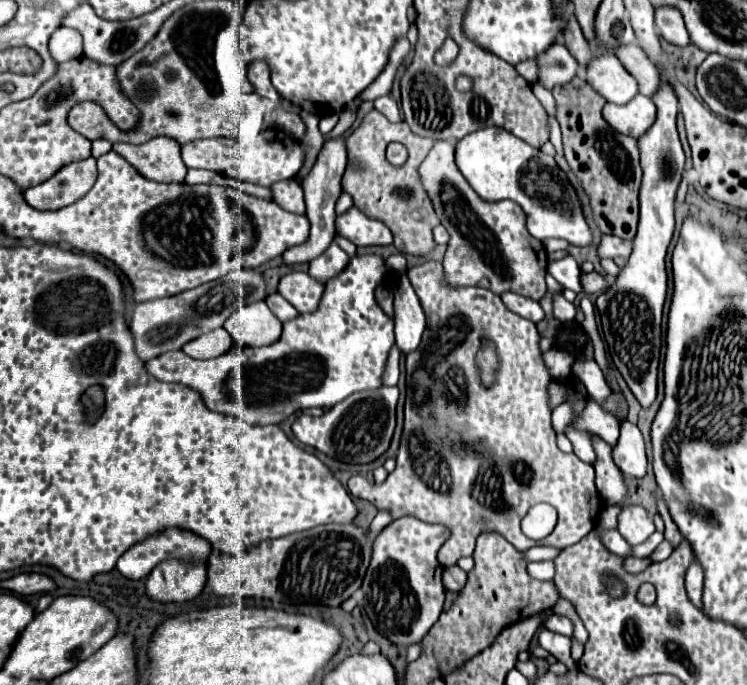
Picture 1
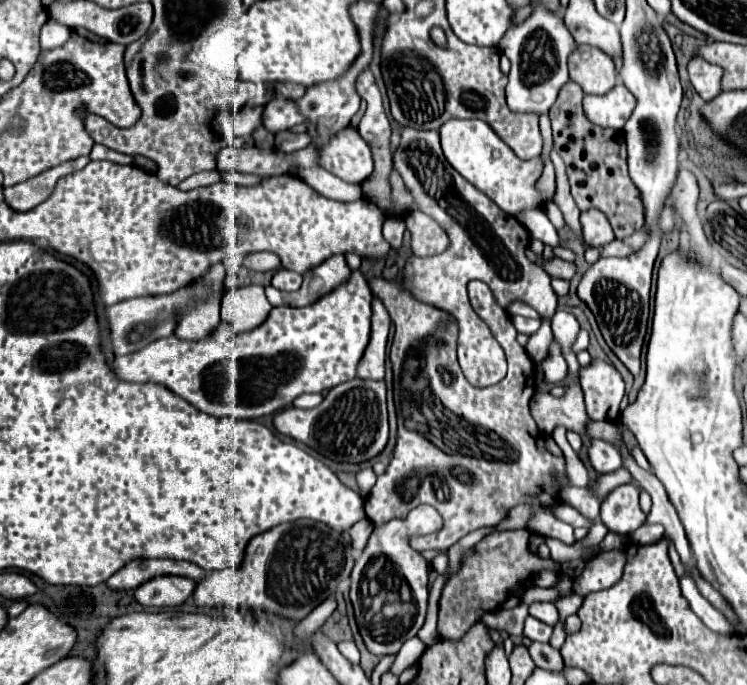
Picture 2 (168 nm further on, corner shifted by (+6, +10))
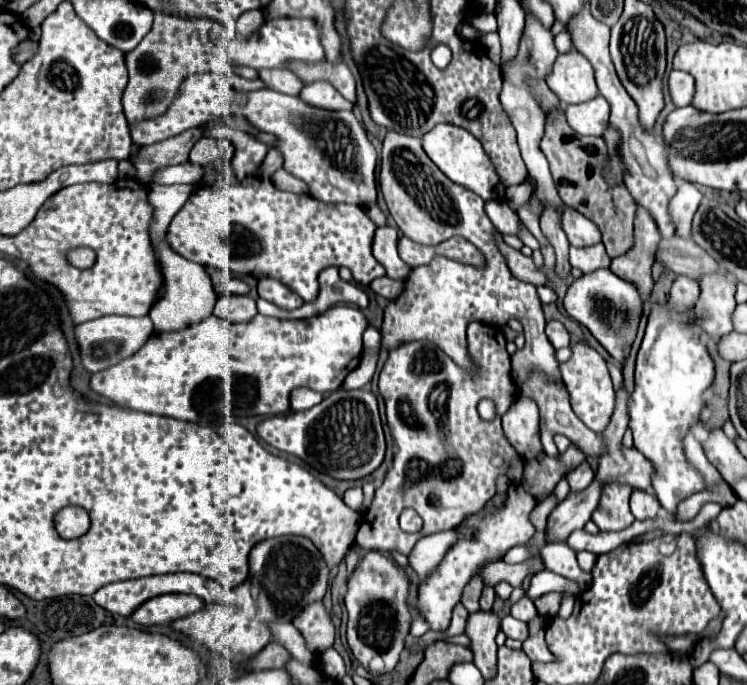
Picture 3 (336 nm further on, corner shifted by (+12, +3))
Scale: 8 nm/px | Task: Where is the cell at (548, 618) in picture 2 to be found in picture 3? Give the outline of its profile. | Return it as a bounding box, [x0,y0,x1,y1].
[510,596,538,622]

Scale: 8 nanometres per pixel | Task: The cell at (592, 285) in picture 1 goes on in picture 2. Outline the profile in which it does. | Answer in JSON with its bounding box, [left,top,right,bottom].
[542,257,576,281]

